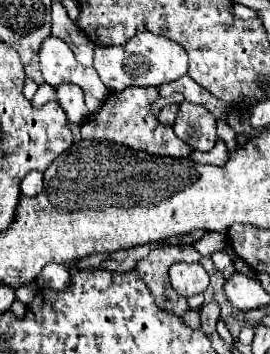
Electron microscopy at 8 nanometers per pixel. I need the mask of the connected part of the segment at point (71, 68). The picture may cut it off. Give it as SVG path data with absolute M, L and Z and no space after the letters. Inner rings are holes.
M46 38L40 48L40 70L44 80L50 86L60 86L64 82L72 82L84 90L84 94L92 94L100 102L104 102L109 95L109 90L98 78L96 70L90 66L82 66L76 62L70 46L60 38ZM105 98L105 99L104 99Z

